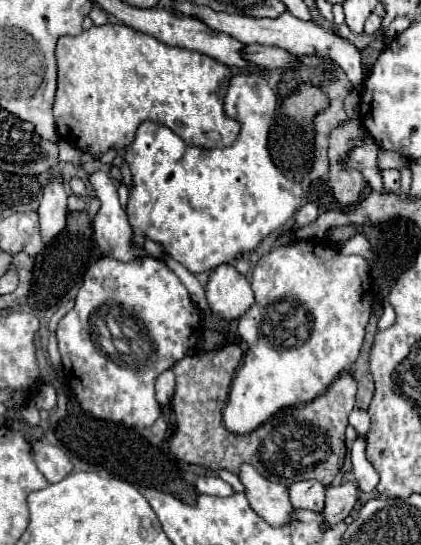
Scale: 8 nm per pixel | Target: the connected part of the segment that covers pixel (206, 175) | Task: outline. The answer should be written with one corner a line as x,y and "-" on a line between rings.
236,73
230,79
228,93
224,97
226,115
242,123
240,135
234,145
224,149
202,149
184,145
182,139
170,131
166,125
156,121
144,121
134,143
126,149
126,161
132,171
132,189
128,199
128,219
134,229
136,243
142,245
144,237
150,237
156,243
162,243
166,253
180,261
188,271
202,273
212,271
222,263
232,263
238,257
250,253
258,243
280,229
300,207
302,187
286,179
268,153
268,131
274,119
276,95
268,87
266,79
260,73

